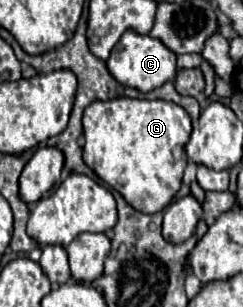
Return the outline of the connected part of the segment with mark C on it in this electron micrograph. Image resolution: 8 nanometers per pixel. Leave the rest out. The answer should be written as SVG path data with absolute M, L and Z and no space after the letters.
M127 30L121 36L121 40L115 44L105 64L107 64L109 74L113 74L117 82L129 88L137 88L139 92L151 92L163 86L165 82L171 82L177 74L177 56L169 48L165 48L161 40L151 38L151 36L141 36L133 30Z

